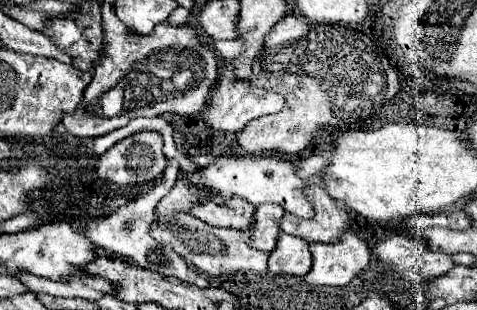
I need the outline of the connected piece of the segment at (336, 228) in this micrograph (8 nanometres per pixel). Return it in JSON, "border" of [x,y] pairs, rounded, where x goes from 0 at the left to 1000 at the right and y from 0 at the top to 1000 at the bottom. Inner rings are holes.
{"border":[[[654,597],[642,623],[662,674],[662,694],[654,706],[629,706],[600,687],[600,706],[591,706],[591,745],[642,777],[709,784],[721,745],[734,739],[734,694],[709,668],[709,655],[692,642],[671,597]]]}

